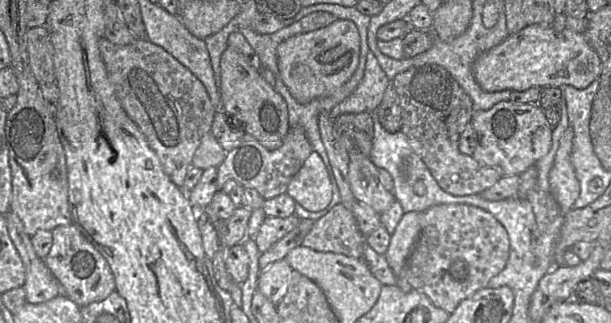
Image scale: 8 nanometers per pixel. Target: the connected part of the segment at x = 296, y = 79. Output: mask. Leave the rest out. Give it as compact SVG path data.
M338 19L329 26L292 36L280 43L277 48L278 67L291 95L298 102L307 104L344 85L358 67L360 42L355 23Z

